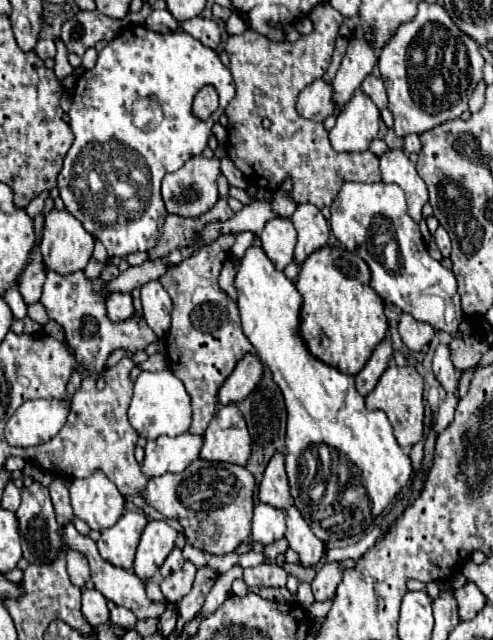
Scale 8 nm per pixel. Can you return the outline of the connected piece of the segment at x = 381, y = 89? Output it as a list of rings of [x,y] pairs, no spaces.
[[[369,75],[363,85],[361,85],[361,91],[377,105],[377,109],[383,109],[387,107],[387,93],[385,93],[385,85],[379,77],[375,75]]]

